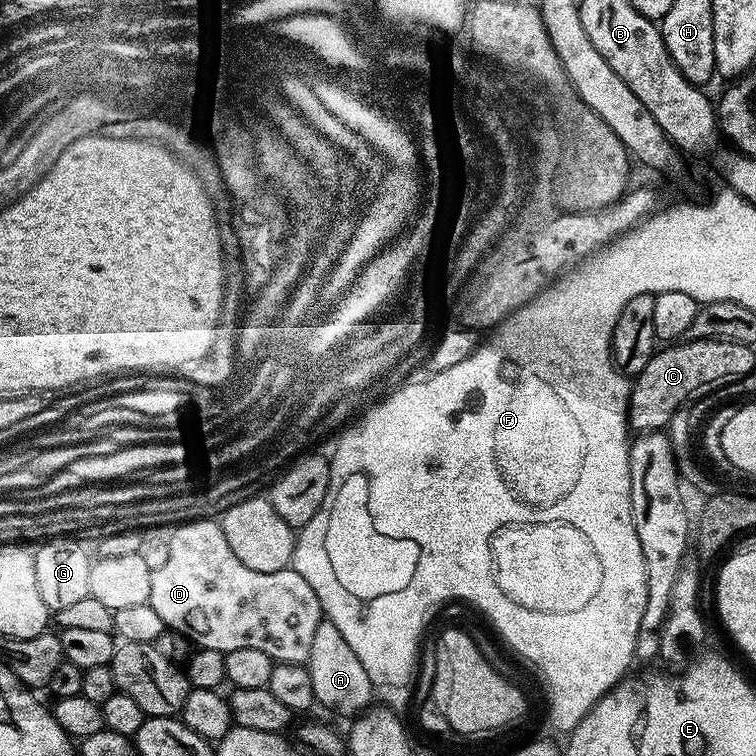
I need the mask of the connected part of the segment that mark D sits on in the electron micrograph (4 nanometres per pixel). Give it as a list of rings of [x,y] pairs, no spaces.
[[[212,518],[192,520],[188,524],[179,525],[169,536],[172,537],[168,540],[168,553],[165,554],[164,561],[160,565],[157,563],[153,567],[152,581],[150,582],[150,598],[147,602],[158,614],[158,618],[162,618],[165,629],[180,632],[196,648],[218,650],[225,653],[230,650],[243,650],[245,646],[250,646],[253,650],[263,650],[266,654],[270,654],[270,658],[274,662],[307,665],[310,658],[310,645],[314,643],[314,630],[318,630],[322,613],[320,611],[320,603],[318,602],[318,594],[314,594],[313,588],[310,587],[310,582],[306,582],[306,578],[302,578],[302,574],[298,574],[291,566],[277,572],[250,570],[250,566],[246,566],[246,562],[242,562],[242,558],[238,558],[238,554],[234,554],[234,550],[230,550],[230,542],[226,542],[226,534],[222,534],[219,523]]]

